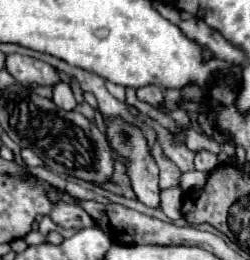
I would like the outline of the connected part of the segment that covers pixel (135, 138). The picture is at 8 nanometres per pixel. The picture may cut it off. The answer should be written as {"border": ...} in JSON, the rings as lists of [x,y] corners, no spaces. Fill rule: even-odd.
{"border":[[[109,118],[105,136],[113,154],[127,160],[125,168],[137,200],[153,208],[159,206],[159,168],[147,148],[143,132],[123,118]]]}

